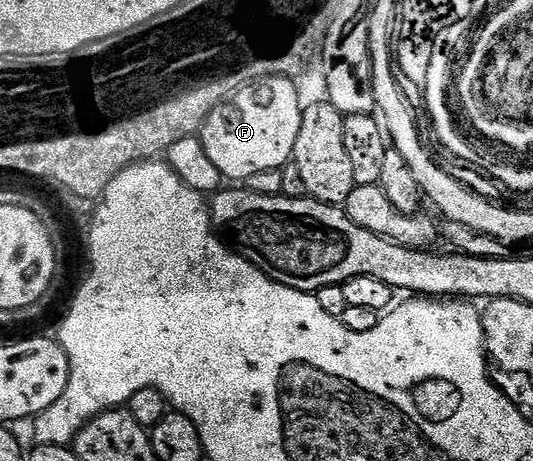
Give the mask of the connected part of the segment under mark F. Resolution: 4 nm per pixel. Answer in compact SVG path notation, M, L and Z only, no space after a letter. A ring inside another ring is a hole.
M264 78L222 102L209 115L201 137L205 153L224 179L246 180L249 176L257 176L257 172L282 170L292 161L291 153L297 144L297 132L301 132L304 108L295 86L298 85L289 78Z

